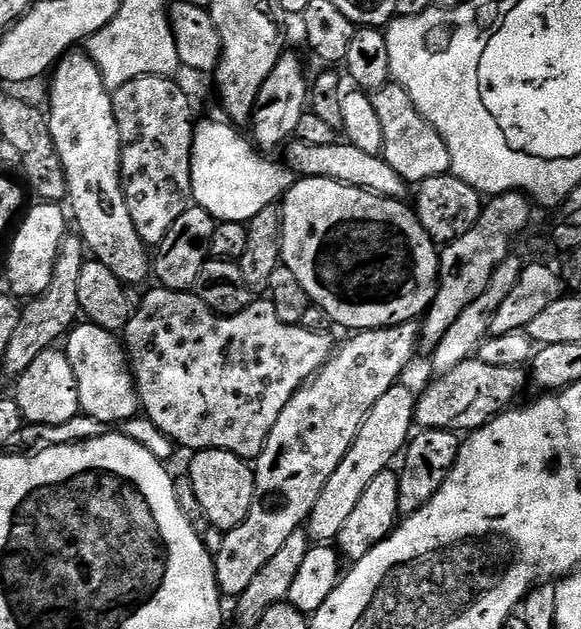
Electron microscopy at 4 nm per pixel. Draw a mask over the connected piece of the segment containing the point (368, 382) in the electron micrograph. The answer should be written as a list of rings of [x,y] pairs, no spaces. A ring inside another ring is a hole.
[[[408,321],[402,325],[393,325],[389,329],[367,329],[358,332],[345,346],[338,348],[328,363],[312,377],[303,388],[283,407],[283,415],[279,415],[279,423],[271,427],[271,435],[263,447],[261,454],[255,458],[255,495],[253,505],[249,509],[247,519],[239,523],[239,527],[228,530],[221,541],[221,546],[215,549],[215,564],[217,567],[217,585],[226,598],[236,598],[263,567],[267,567],[267,559],[271,559],[283,543],[291,535],[295,535],[308,522],[309,513],[315,507],[320,492],[326,487],[335,469],[343,463],[355,435],[359,435],[359,427],[363,419],[367,419],[367,411],[379,403],[382,395],[392,385],[402,380],[401,372],[413,361],[413,356],[419,353],[419,325],[417,321]]]

